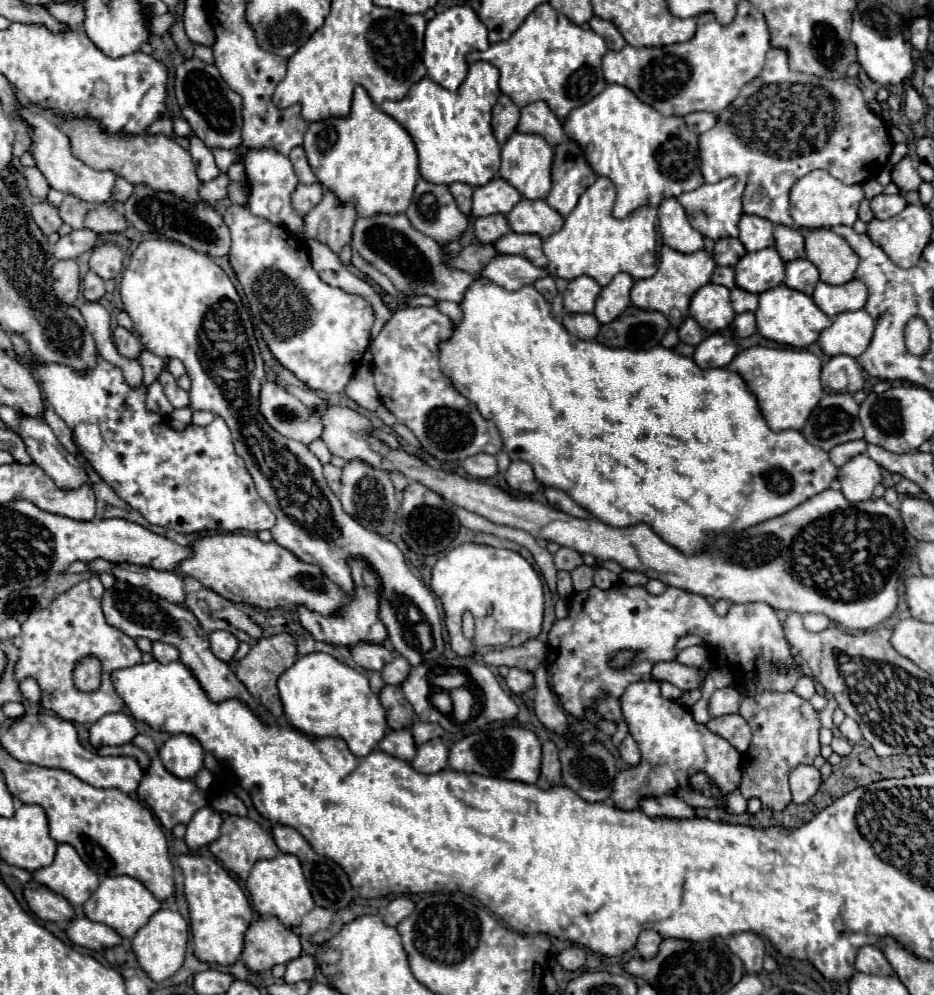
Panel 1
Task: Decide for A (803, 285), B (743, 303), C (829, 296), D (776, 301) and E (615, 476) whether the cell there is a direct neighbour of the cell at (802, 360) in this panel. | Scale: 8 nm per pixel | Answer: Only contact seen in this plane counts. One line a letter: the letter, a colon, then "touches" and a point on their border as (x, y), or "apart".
A: apart
B: apart
C: apart
D: touches (797, 348)
E: touches (757, 403)

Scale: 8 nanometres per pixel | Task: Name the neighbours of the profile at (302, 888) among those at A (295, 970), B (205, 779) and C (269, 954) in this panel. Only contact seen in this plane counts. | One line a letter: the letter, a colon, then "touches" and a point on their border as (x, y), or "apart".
A: apart
B: apart
C: touches (278, 920)

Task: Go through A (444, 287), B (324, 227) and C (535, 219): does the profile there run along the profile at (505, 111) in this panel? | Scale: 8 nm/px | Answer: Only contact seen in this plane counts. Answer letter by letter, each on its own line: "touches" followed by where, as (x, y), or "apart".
A: apart
B: apart
C: apart

